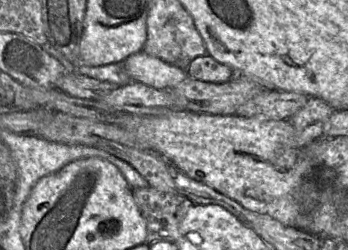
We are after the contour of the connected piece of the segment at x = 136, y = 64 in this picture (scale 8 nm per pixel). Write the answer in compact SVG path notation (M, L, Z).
M139 51L123 62L131 82L140 82L156 89L172 89L187 76L187 70L169 64L146 52Z

